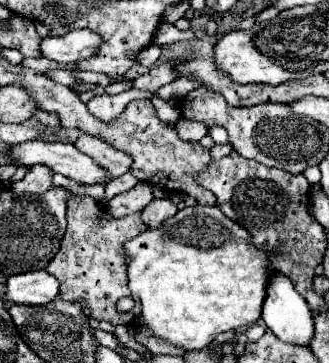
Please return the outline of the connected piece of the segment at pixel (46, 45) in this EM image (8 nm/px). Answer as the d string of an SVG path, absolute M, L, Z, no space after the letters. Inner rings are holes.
M74 29L62 37L46 37L42 41L42 55L58 63L74 63L92 57L102 45L102 37L90 29Z

